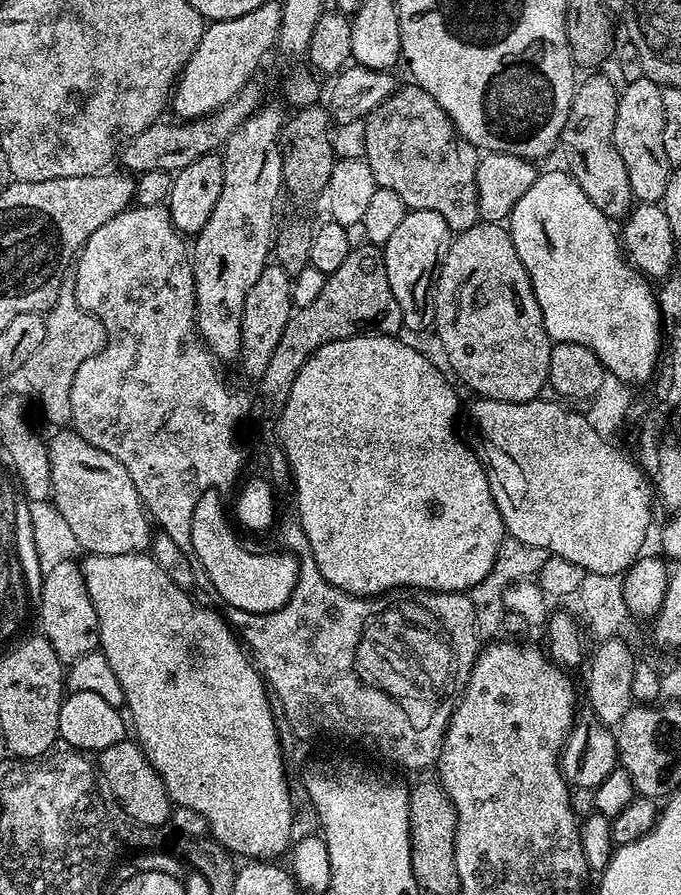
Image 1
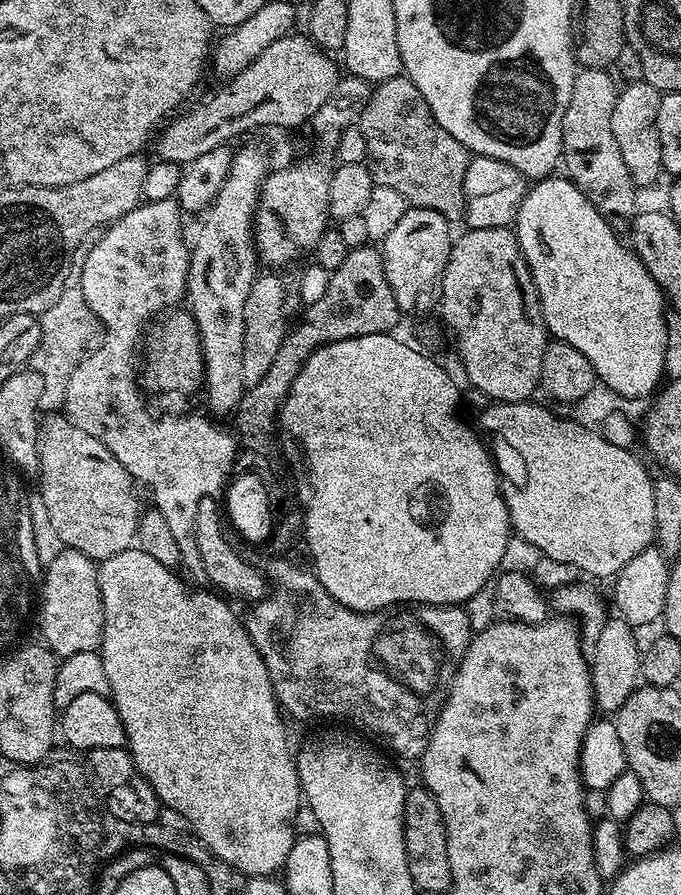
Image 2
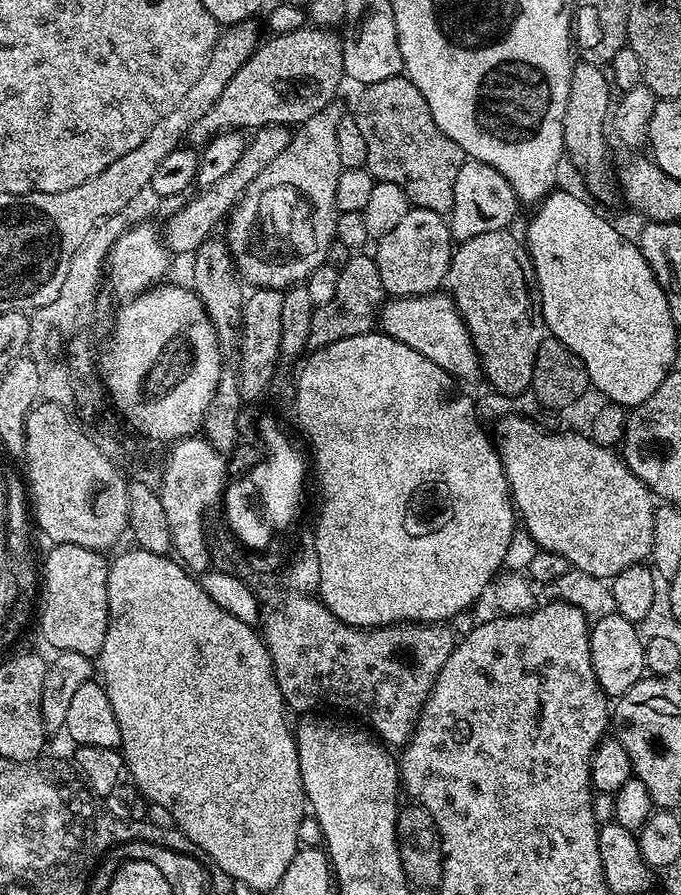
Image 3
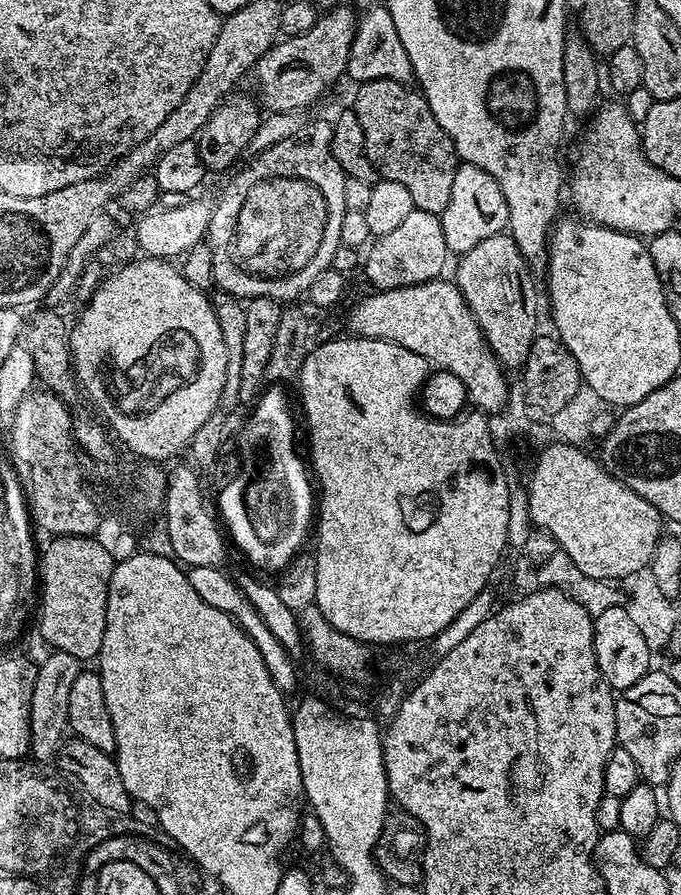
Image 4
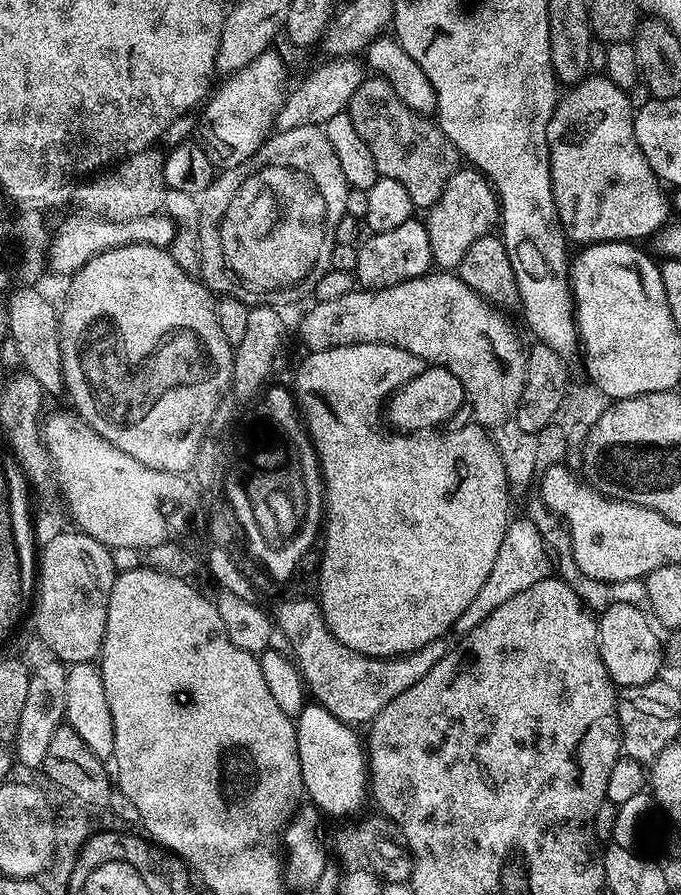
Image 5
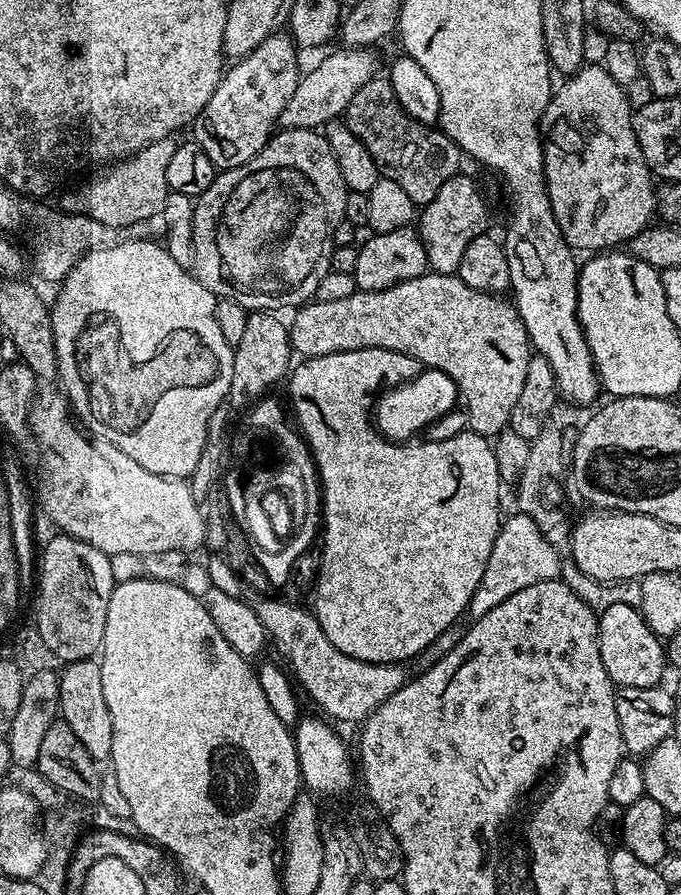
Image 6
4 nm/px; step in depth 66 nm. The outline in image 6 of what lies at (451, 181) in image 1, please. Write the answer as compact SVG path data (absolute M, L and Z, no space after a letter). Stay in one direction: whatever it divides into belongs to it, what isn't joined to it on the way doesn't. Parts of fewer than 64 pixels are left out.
M374 78L370 82L366 82L366 86L362 86L362 90L358 90L358 94L354 94L354 98L350 98L346 122L352 133L360 139L362 146L366 146L366 150L370 150L370 158L374 158L381 177L390 182L398 182L398 186L402 186L402 190L406 190L406 195L417 206L428 204L434 198L434 194L438 194L438 190L442 190L442 186L446 186L446 182L461 171L462 153L458 145L439 127L423 124L410 118L410 114L406 114L406 110L402 110L392 89L392 84L386 78Z

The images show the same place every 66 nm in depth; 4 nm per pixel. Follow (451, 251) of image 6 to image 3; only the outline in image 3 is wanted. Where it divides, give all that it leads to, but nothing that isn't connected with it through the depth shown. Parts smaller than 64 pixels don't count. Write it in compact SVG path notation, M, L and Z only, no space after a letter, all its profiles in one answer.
M465 159L462 170L458 170L458 182L454 182L454 206L450 213L453 241L478 238L478 234L490 234L494 230L505 230L516 216L518 201L510 182L486 162Z

